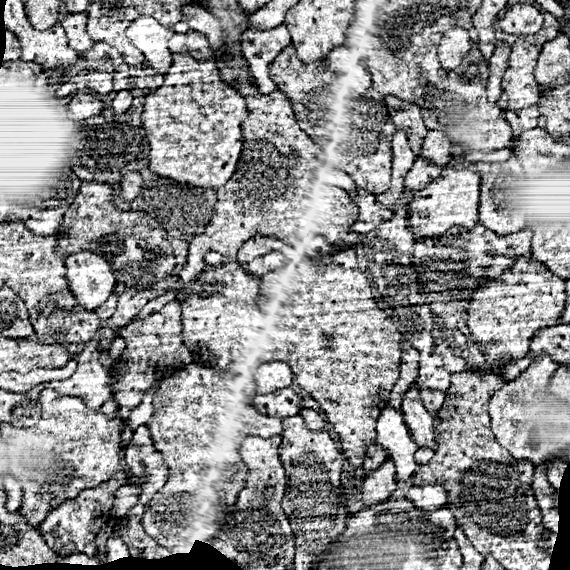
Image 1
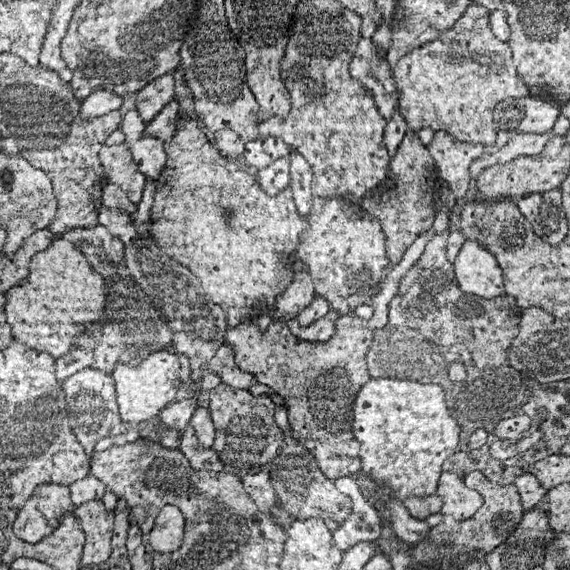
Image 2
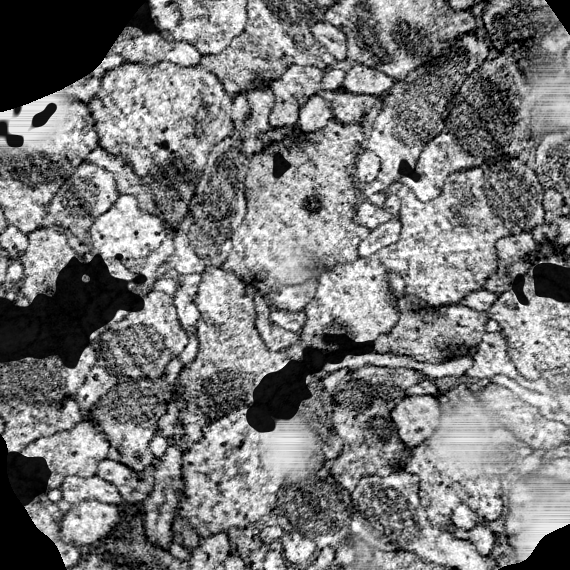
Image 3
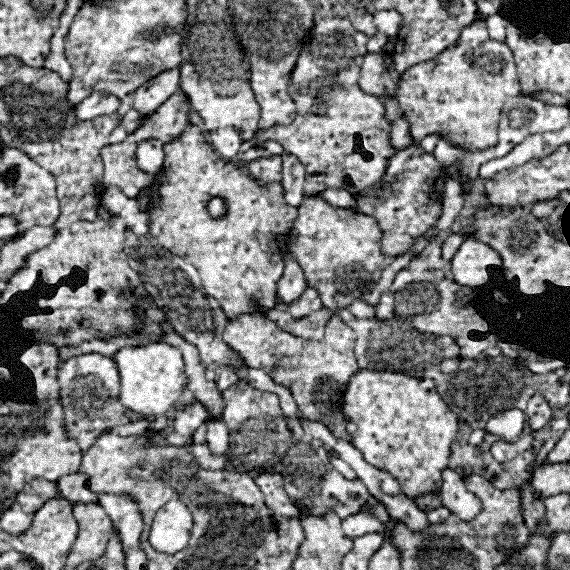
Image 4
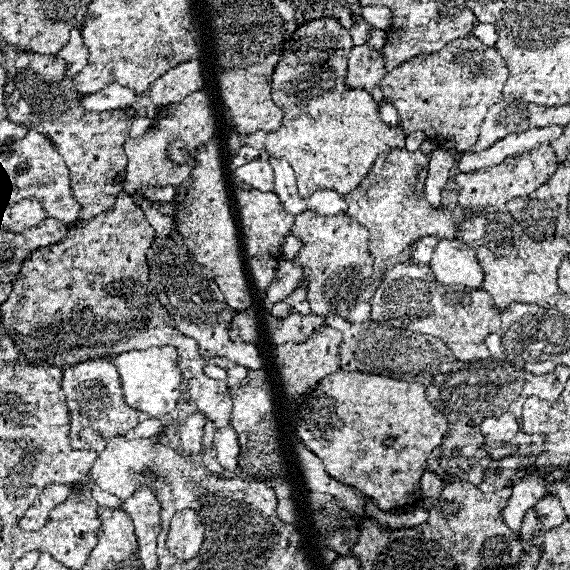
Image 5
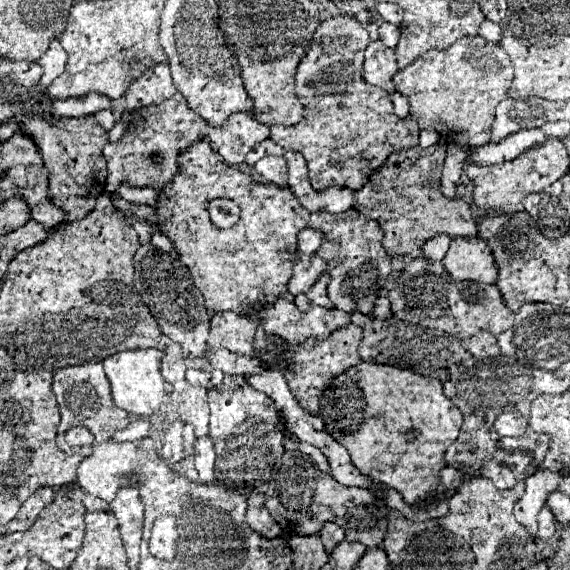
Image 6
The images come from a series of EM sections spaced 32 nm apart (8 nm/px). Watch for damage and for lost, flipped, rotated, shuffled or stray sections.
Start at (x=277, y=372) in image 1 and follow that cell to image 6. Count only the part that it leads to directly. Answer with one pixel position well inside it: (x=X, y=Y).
(x=275, y=169)

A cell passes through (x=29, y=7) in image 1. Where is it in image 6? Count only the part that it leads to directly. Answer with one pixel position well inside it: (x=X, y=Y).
(x=565, y=510)

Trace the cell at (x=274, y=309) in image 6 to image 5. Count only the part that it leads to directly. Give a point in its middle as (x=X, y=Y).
(x=296, y=329)

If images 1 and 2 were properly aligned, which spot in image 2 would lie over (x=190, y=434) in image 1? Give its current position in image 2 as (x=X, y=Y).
(x=340, y=121)

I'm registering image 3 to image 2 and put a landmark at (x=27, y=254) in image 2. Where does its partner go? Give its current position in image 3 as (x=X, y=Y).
(x=167, y=56)

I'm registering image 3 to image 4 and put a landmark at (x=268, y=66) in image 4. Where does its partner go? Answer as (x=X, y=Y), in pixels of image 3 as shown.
(x=450, y=147)

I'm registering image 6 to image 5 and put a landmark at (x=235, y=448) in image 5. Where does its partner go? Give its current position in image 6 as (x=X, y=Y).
(x=211, y=454)

